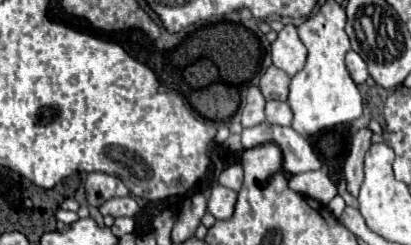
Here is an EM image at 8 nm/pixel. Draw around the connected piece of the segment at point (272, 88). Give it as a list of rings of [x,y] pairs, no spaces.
[[[270,65],[266,69],[266,73],[260,77],[260,91],[266,99],[282,99],[286,101],[288,97],[288,85],[290,85],[290,77],[286,75],[286,71]]]

